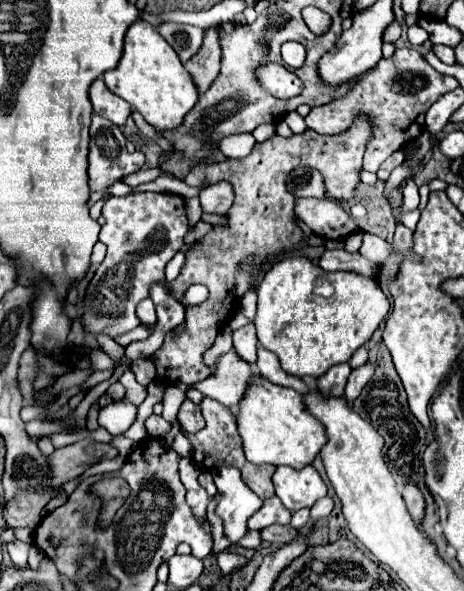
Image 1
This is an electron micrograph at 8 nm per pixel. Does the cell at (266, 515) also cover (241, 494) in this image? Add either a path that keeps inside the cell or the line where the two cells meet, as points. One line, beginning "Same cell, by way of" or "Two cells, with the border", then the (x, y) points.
Two cells, with the border (248, 531), (247, 520), (253, 514), (255, 514), (255, 512), (257, 512), (259, 508), (261, 508), (262, 499)

